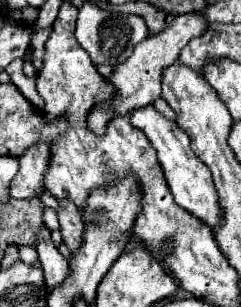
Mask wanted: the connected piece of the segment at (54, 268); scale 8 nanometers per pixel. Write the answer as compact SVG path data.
M48 228L40 230L40 242L36 246L36 252L38 252L40 262L42 262L42 268L44 268L46 286L48 288L56 288L56 286L64 284L64 280L70 274L70 266L68 266L68 260L52 244Z

